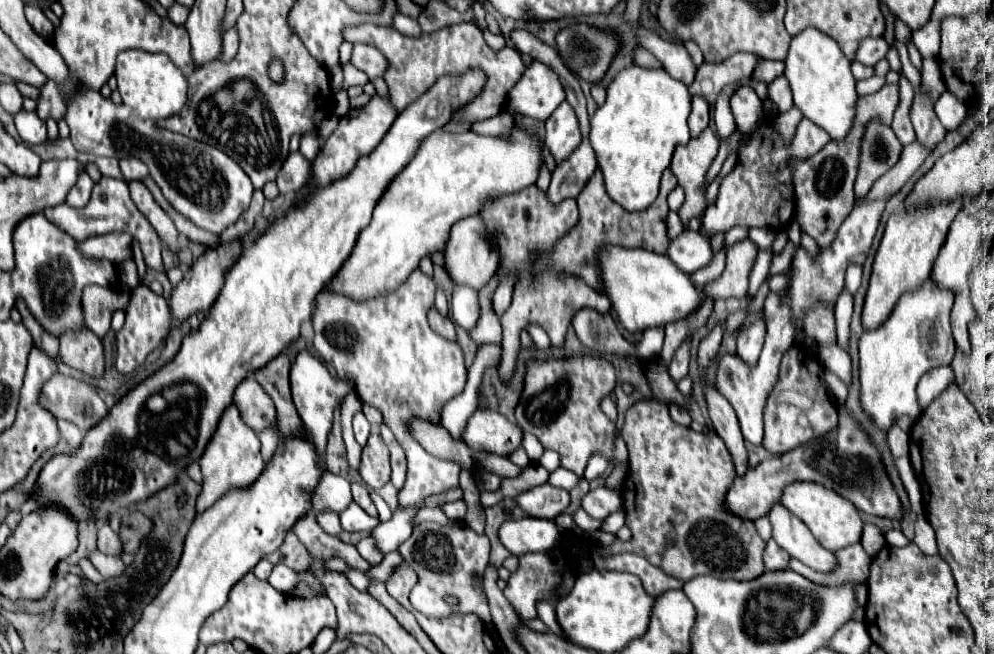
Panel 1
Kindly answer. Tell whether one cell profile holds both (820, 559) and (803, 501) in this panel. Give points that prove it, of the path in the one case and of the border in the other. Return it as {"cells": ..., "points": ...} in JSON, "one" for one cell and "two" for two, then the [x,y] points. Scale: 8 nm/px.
{"cells":"two","points":[[778,503],[783,505],[784,509],[788,510],[788,513],[794,514],[799,518],[823,548],[835,553]]}

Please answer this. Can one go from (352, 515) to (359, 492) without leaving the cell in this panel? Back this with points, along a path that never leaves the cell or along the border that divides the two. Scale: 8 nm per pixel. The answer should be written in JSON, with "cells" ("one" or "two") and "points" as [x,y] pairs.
{"cells":"two","points":[[352,501],[356,502],[365,512],[367,512],[367,514],[369,514],[369,516],[377,517]]}

